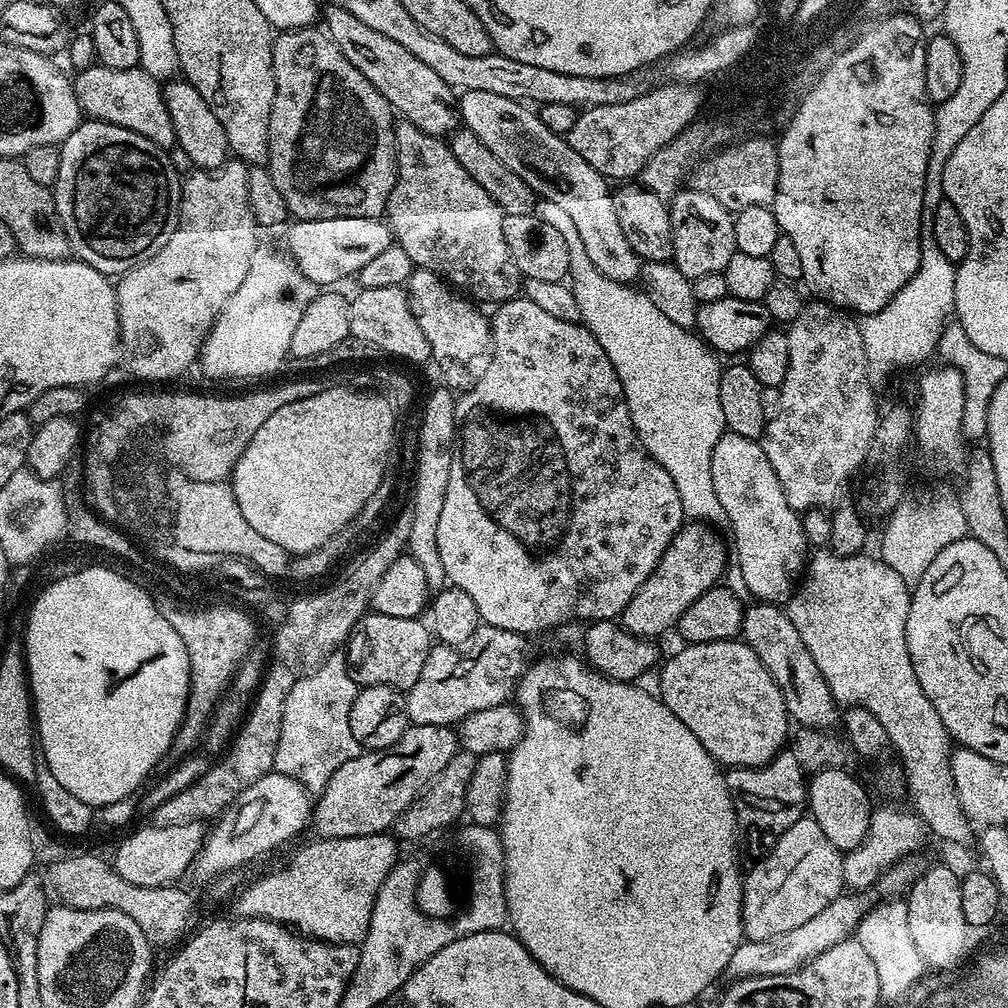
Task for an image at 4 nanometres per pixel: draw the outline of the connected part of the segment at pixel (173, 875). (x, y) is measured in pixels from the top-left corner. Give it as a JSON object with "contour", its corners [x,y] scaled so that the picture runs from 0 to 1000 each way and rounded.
{"contour":[[[186,813],[183,817],[157,817],[139,821],[136,825],[131,825],[115,841],[115,853],[113,859],[125,875],[133,879],[149,879],[150,881],[162,881],[170,878],[183,864],[189,862],[194,856],[194,849],[200,843],[204,832],[204,821],[197,813]]]}

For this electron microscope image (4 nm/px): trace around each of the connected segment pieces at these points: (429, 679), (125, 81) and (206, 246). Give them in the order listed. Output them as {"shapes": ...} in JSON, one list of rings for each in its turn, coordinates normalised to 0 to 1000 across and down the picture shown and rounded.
{"shapes":[[[[477,618],[474,625],[465,635],[455,640],[434,638],[425,646],[423,658],[419,661],[419,669],[415,669],[415,677],[404,684],[405,712],[409,718],[422,718],[423,720],[455,719],[466,708],[474,704],[486,704],[495,698],[505,697],[506,691],[511,688],[512,680],[520,671],[520,665],[526,658],[524,652],[523,630],[498,625],[494,621]]],[[[92,65],[76,70],[74,74],[75,96],[84,116],[116,123],[133,133],[141,133],[141,137],[164,149],[176,146],[173,121],[169,121],[169,109],[165,109],[160,80],[142,71],[138,65],[129,69]]],[[[230,157],[218,167],[191,170],[190,174],[186,176],[181,183],[179,214],[175,218],[173,232],[169,232],[169,240],[165,240],[165,244],[161,244],[161,248],[157,248],[157,252],[153,252],[153,256],[133,264],[128,270],[122,271],[114,279],[115,307],[117,308],[117,319],[119,320],[119,339],[122,348],[125,350],[125,357],[127,353],[127,365],[137,376],[171,377],[174,373],[181,372],[189,361],[191,364],[195,360],[200,348],[200,342],[210,324],[210,320],[214,317],[214,313],[221,308],[224,300],[228,300],[228,292],[232,292],[232,288],[236,288],[236,284],[240,284],[240,279],[244,276],[244,268],[248,268],[248,260],[252,256],[254,249],[256,249],[256,242],[254,242],[256,223],[249,208],[248,193],[245,188],[247,168],[247,164]]]]}

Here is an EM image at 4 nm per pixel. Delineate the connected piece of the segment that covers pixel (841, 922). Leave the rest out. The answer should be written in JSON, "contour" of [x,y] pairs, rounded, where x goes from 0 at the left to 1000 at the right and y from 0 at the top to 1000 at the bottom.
{"contour":[[[845,883],[840,887],[834,887],[827,891],[813,907],[808,908],[804,914],[789,920],[788,923],[781,924],[780,927],[764,931],[763,934],[739,932],[724,950],[721,971],[729,974],[745,968],[784,966],[795,960],[797,956],[804,955],[812,946],[823,942],[823,938],[831,935],[842,932],[852,922],[855,911],[867,897],[867,893],[860,888],[862,886],[857,883]]]}

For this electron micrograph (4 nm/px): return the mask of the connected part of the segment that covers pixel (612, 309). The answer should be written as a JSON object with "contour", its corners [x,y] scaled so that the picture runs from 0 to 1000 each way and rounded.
{"contour":[[[577,236],[562,242],[565,248],[565,285],[569,296],[573,296],[575,317],[580,325],[593,335],[593,343],[601,347],[601,355],[605,355],[605,363],[613,371],[613,379],[617,379],[617,387],[621,395],[621,403],[625,407],[625,415],[629,419],[629,427],[641,447],[649,453],[669,474],[669,483],[673,486],[673,494],[677,494],[677,506],[680,513],[693,514],[698,518],[707,518],[718,512],[717,504],[708,490],[705,474],[705,450],[712,437],[720,428],[716,415],[716,399],[712,396],[712,379],[716,368],[711,350],[703,345],[689,328],[669,323],[649,300],[634,285],[627,282],[609,280],[601,276],[581,256],[581,248],[577,248]]]}

